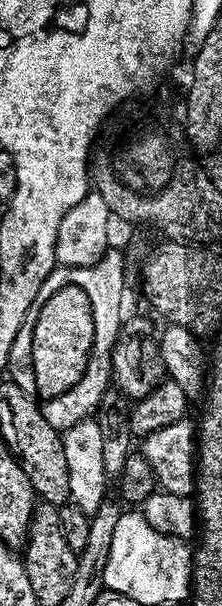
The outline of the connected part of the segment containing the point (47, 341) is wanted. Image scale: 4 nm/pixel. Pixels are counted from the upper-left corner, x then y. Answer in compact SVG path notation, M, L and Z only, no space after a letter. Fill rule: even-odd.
M65 283L50 292L30 328L28 340L28 368L34 362L38 378L37 397L47 400L77 387L94 359L94 344L97 344L98 323L94 317L94 304L82 284Z

